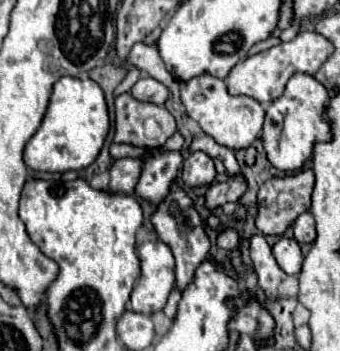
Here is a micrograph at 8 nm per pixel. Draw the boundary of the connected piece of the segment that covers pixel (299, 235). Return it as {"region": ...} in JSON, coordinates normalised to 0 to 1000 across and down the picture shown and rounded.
{"region":[[[894,604],[865,632],[865,678],[876,689],[924,689],[929,684],[929,632],[912,604]]]}

